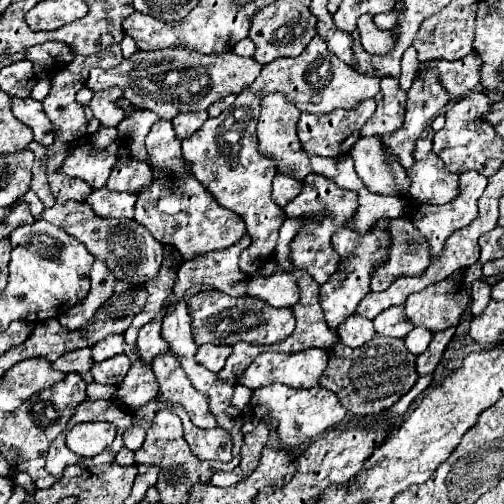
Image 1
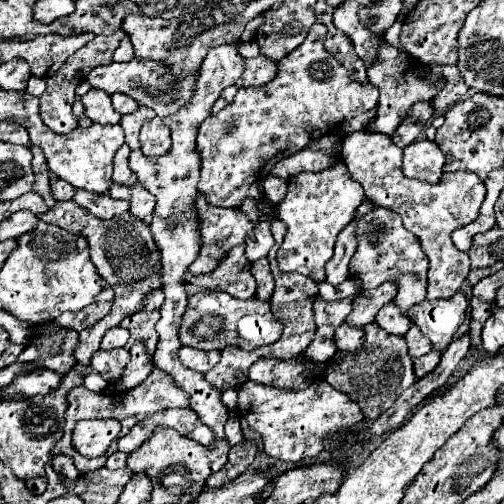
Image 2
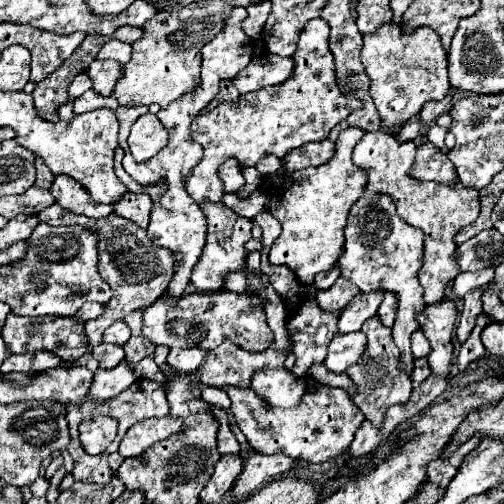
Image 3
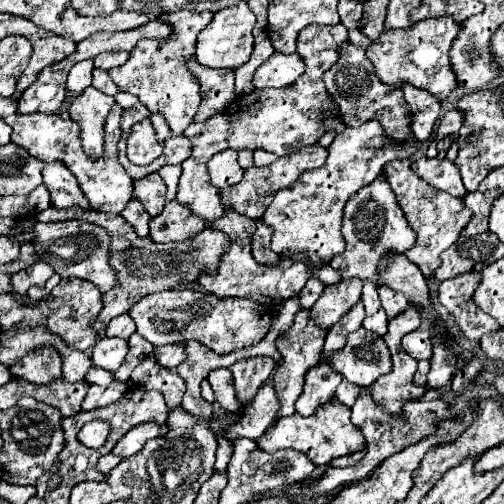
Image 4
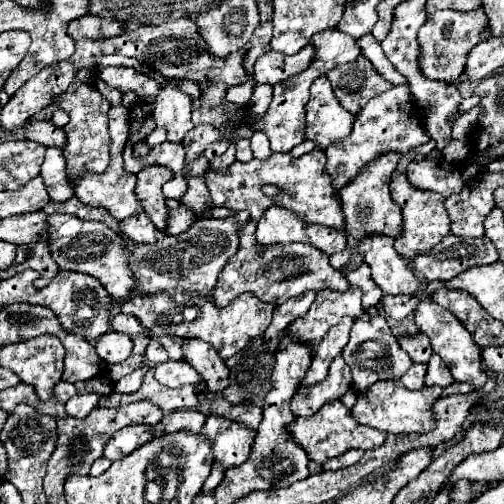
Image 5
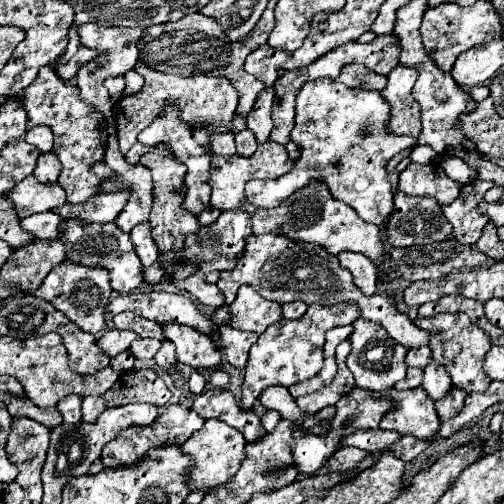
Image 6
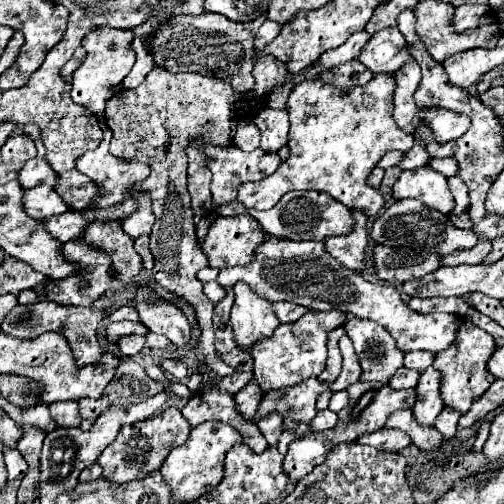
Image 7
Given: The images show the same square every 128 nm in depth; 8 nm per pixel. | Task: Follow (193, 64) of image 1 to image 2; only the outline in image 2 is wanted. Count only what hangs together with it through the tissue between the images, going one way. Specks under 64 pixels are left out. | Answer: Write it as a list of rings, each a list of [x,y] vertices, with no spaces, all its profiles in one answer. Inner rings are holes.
[[[256,56],[246,60],[246,68],[236,80],[236,86],[264,86],[268,80],[272,80],[272,76],[276,76],[276,64],[272,64],[272,60],[264,60],[264,56]],[[132,60],[126,64],[108,64],[108,66],[96,66],[90,74],[88,74],[88,84],[92,88],[104,90],[106,94],[128,94],[130,98],[134,98],[140,106],[152,108],[160,118],[170,116],[174,112],[178,112],[180,108],[184,108],[184,104],[188,104],[188,100],[194,96],[196,90],[196,78],[198,78],[200,70],[184,76],[184,78],[172,78],[168,76],[168,66],[164,62],[156,62],[156,60]]]

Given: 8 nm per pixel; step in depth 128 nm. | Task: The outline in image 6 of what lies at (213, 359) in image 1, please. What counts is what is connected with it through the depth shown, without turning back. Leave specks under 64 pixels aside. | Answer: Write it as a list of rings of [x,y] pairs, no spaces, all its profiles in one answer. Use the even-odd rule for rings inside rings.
[[[138,338],[132,342],[132,354],[138,360],[150,360],[154,358],[154,354],[160,350],[160,340],[152,340],[152,338]]]

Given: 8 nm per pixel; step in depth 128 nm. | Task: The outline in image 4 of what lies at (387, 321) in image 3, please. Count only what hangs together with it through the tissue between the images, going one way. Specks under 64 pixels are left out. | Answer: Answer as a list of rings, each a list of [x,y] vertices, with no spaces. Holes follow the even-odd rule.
[[[380,286],[378,288],[378,294],[380,294],[380,300],[382,300],[382,308],[386,310],[388,318],[394,318],[398,316],[400,312],[404,312],[404,308],[408,306],[408,300],[404,294],[388,288],[388,286]]]

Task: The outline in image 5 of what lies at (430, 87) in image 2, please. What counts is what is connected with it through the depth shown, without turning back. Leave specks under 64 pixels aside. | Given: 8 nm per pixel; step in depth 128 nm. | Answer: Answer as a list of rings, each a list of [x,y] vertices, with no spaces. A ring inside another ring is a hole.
[[[482,8],[472,10],[472,12],[440,10],[436,14],[430,14],[426,24],[418,32],[418,44],[420,44],[418,64],[420,64],[422,74],[430,80],[454,84],[460,78],[460,74],[464,72],[468,52],[486,38],[490,38],[490,32],[486,28],[486,16],[484,16]]]

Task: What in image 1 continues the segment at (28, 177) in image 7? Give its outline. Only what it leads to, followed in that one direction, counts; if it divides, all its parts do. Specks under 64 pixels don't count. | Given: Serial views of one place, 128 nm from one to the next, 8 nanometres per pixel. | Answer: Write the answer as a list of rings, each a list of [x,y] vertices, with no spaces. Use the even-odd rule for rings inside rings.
[[[108,188],[94,190],[88,196],[88,204],[100,218],[134,218],[134,204],[138,194],[110,192]]]

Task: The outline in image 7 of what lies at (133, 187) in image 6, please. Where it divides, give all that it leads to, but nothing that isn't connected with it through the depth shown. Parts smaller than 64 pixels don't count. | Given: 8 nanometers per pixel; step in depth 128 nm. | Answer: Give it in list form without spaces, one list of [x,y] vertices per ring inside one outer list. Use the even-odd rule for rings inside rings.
[[[140,192],[140,196],[136,198],[136,204],[138,204],[136,212],[132,212],[130,216],[124,216],[124,220],[122,220],[122,228],[130,238],[150,234],[152,224],[154,224],[152,198],[146,192]]]

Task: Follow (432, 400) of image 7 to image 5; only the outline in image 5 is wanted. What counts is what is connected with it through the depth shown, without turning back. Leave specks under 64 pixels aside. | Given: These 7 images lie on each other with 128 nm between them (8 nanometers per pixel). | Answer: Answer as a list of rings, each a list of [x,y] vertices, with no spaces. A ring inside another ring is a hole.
[[[432,354],[432,358],[428,360],[428,372],[426,372],[426,386],[450,386],[454,380],[452,380],[452,374],[448,370],[448,366],[440,360],[440,356]]]

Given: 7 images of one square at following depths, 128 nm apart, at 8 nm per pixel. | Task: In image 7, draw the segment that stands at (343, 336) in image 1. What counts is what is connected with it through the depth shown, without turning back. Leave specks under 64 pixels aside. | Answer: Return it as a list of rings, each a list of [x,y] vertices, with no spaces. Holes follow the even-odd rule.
[[[350,318],[344,328],[348,338],[354,342],[360,360],[360,380],[388,384],[396,370],[404,366],[404,352],[396,348],[396,340],[380,324],[362,318]]]

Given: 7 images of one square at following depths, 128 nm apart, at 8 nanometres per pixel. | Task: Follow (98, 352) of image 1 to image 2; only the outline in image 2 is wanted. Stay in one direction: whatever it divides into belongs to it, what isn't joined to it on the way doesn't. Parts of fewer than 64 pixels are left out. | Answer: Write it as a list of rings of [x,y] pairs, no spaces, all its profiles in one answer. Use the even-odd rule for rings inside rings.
[[[116,326],[116,328],[112,328],[112,330],[108,330],[108,332],[106,332],[106,336],[102,338],[100,348],[102,348],[102,350],[124,348],[124,346],[126,346],[126,342],[128,342],[128,330],[124,330],[124,328]]]

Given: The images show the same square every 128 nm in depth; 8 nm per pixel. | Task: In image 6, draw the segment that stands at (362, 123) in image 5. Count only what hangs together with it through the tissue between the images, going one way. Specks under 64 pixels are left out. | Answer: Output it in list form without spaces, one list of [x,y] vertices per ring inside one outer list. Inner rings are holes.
[[[396,66],[388,74],[388,86],[384,88],[384,92],[380,92],[382,98],[390,104],[390,122],[386,128],[392,134],[418,138],[418,104],[410,94],[414,82],[414,68]]]

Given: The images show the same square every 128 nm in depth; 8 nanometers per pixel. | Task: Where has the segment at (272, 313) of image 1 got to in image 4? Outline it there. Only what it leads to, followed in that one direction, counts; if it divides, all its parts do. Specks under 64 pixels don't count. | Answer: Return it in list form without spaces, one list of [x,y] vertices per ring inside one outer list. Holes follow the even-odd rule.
[[[166,290],[146,296],[132,306],[132,320],[136,332],[154,346],[182,344],[196,340],[216,354],[228,354],[238,348],[258,344],[270,328],[272,316],[266,306],[244,298],[216,298],[208,292],[196,290]]]

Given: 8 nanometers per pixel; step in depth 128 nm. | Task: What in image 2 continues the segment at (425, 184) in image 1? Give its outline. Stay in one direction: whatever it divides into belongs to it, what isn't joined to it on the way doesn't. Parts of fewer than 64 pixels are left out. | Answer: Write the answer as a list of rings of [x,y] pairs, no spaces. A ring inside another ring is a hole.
[[[416,140],[404,148],[402,170],[408,178],[438,184],[442,178],[442,166],[444,166],[444,154],[430,140]]]

